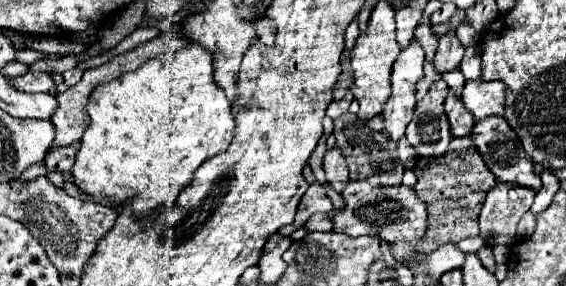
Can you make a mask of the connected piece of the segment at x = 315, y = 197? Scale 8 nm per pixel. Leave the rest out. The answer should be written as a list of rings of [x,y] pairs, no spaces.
[[[312,182],[310,188],[306,190],[306,194],[304,194],[302,200],[300,200],[300,206],[298,206],[298,212],[296,212],[294,222],[288,224],[288,226],[284,226],[284,228],[280,228],[278,234],[280,234],[280,236],[290,236],[294,230],[302,228],[302,226],[306,224],[306,220],[308,220],[314,212],[328,212],[330,208],[332,208],[332,202],[330,202],[330,198],[326,196],[322,184]]]

